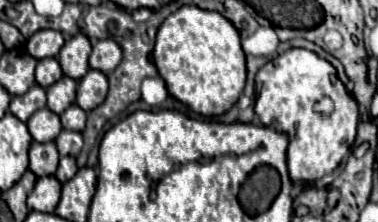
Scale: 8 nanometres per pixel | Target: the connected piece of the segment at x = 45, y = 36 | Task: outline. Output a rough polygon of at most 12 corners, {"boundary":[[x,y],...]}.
{"boundary":[[38,30],[26,42],[36,60],[58,56],[58,30]]}

